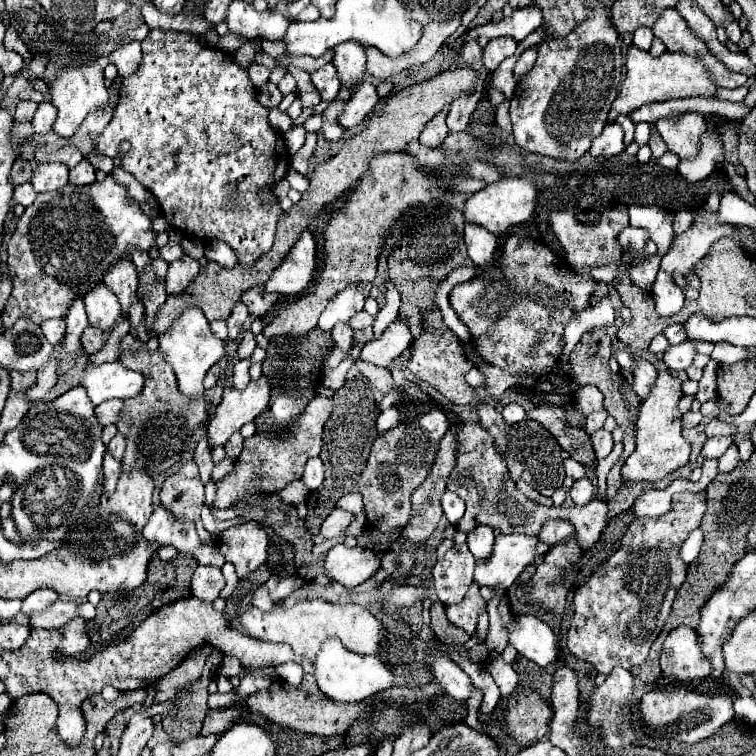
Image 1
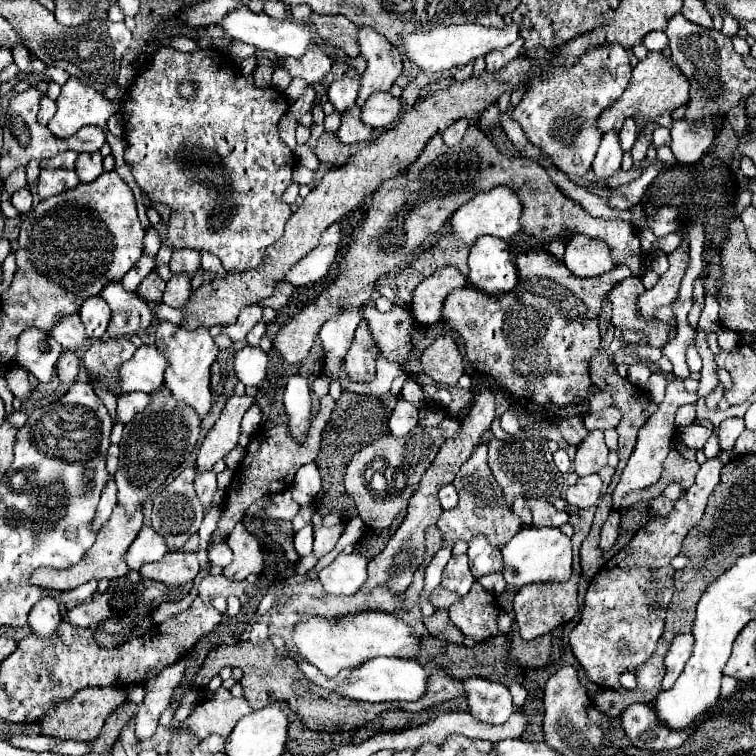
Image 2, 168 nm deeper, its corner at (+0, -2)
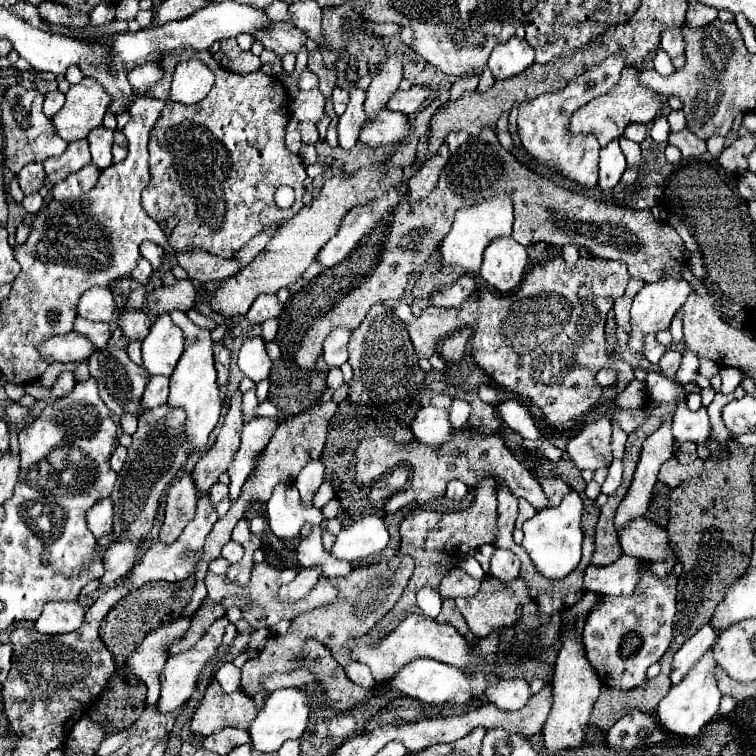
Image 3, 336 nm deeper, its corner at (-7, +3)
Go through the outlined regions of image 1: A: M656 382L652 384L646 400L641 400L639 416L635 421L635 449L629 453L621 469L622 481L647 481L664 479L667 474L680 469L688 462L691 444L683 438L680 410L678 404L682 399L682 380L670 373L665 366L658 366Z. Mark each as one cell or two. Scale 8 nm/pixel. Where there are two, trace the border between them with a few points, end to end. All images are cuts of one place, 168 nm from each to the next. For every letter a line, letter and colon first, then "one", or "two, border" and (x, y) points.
A: one

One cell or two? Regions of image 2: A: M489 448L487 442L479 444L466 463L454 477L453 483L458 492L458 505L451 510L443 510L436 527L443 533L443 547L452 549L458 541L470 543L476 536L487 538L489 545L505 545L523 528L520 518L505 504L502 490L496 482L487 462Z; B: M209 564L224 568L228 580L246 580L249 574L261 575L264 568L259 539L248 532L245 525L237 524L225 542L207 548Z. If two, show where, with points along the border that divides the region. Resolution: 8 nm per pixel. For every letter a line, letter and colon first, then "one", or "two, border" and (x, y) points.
A: one
B: two, border (225, 541), (231, 549), (232, 559), (230, 563), (223, 567)

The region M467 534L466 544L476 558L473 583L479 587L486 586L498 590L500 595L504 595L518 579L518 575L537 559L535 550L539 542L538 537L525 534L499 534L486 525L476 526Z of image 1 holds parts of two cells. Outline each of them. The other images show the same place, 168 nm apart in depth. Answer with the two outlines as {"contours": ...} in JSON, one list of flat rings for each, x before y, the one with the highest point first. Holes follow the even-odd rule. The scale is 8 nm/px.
{"contours":[[[481,525,476,526,467,534,466,544,476,561,487,560,492,553,496,532,486,525]],[[496,533,490,556,487,560,476,561,473,583,504,595,518,575,537,559,535,550,538,542,539,538,535,536]]]}

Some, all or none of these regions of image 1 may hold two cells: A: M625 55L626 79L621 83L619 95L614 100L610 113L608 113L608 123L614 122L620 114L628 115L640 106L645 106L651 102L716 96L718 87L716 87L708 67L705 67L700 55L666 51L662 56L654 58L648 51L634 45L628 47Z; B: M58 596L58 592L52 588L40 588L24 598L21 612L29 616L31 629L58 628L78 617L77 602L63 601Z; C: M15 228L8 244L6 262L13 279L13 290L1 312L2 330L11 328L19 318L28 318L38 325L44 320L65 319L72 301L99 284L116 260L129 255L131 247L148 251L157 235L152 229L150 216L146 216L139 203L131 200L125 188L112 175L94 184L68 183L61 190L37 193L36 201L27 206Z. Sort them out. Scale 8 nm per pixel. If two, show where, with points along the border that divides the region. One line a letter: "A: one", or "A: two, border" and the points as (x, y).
A: one
B: two, border (59, 599), (56, 599), (41, 610), (34, 610), (28, 615)
C: one

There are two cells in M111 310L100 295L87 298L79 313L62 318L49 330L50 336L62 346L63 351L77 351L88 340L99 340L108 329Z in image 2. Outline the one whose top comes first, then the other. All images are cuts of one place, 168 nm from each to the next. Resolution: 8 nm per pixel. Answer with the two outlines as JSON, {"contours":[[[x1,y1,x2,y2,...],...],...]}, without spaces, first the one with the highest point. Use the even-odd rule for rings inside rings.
{"contours":[[[100,295,90,296,82,303,79,316,88,337,92,340,99,340,107,332,110,323,110,306]],[[79,313,62,318,60,322,49,330,50,336,62,346,63,351,77,351,91,338,86,334,86,329,80,319]]]}

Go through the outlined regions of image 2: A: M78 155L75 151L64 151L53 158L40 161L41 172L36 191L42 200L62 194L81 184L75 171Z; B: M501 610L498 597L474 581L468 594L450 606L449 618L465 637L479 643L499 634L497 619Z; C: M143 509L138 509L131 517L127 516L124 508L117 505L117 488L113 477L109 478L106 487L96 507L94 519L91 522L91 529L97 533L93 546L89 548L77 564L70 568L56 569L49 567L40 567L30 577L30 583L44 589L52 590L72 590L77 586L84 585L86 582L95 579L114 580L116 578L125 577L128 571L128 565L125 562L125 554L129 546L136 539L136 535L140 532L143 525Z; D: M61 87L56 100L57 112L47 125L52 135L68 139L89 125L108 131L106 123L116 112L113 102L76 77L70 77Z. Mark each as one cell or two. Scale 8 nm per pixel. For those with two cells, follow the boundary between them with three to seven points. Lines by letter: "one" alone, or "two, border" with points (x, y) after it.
A: two, border (41, 169), (65, 168), (74, 170)
B: one
C: two, border (117, 505), (107, 519), (97, 533)
D: one

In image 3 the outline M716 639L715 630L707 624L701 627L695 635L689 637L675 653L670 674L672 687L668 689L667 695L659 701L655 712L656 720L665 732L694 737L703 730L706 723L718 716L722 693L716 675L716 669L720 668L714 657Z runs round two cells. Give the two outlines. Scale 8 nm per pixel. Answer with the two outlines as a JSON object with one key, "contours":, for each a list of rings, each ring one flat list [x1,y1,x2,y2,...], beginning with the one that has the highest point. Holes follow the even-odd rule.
{"contours":[[[707,624,683,643,673,658,670,674,672,684,680,683,690,669,699,662,700,657,703,657,707,650,715,645,716,639,715,630]],[[711,646,680,683,672,684,667,695,659,701,655,716,658,724,664,728,665,732,673,732,684,737,694,737,703,730,706,723,718,716,722,693,716,675,716,669,720,666,714,653,714,646]]]}

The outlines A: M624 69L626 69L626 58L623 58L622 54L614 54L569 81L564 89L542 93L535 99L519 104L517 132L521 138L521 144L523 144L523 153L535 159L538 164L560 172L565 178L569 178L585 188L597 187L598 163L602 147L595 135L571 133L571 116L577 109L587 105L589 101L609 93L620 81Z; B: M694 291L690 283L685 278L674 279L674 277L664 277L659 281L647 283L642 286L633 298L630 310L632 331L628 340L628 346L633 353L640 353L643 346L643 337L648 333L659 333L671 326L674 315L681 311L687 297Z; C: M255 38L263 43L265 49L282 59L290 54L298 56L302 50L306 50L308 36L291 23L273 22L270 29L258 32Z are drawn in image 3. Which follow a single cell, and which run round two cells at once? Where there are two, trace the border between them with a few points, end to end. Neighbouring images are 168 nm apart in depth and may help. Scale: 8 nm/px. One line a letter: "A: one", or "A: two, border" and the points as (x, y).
A: one
B: one
C: one

